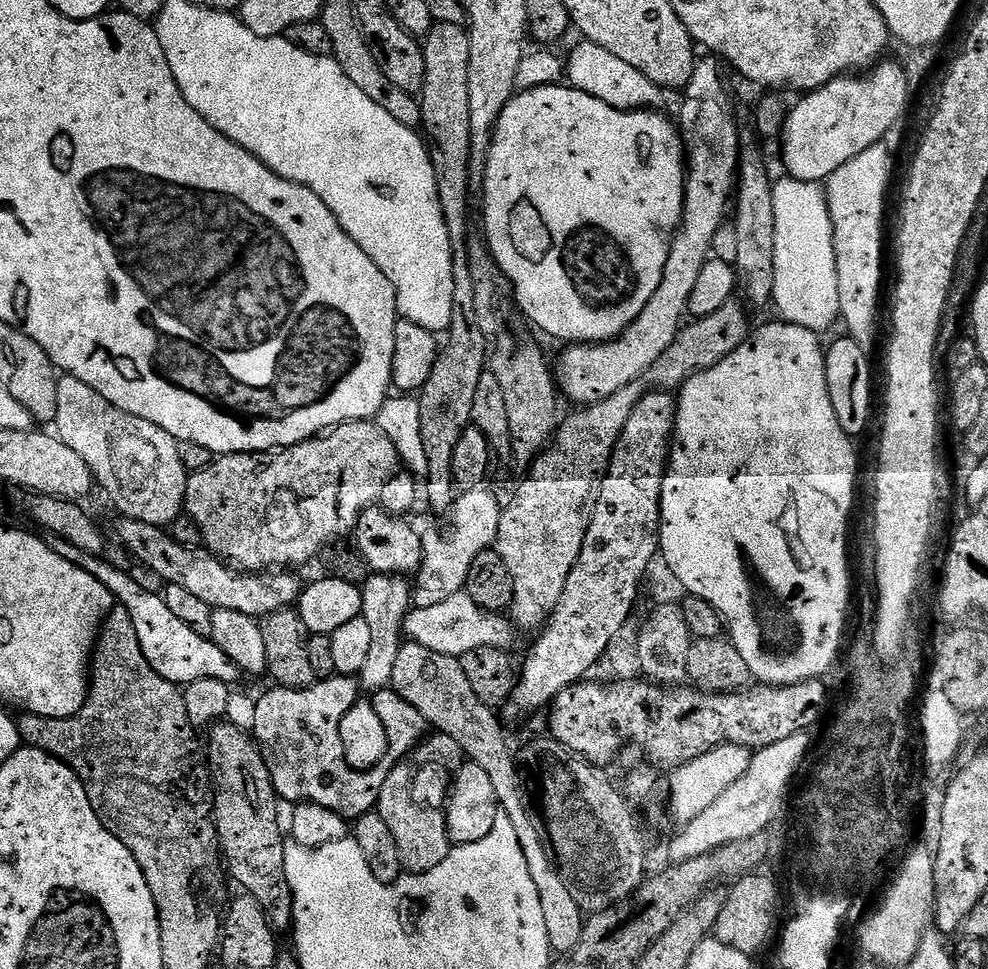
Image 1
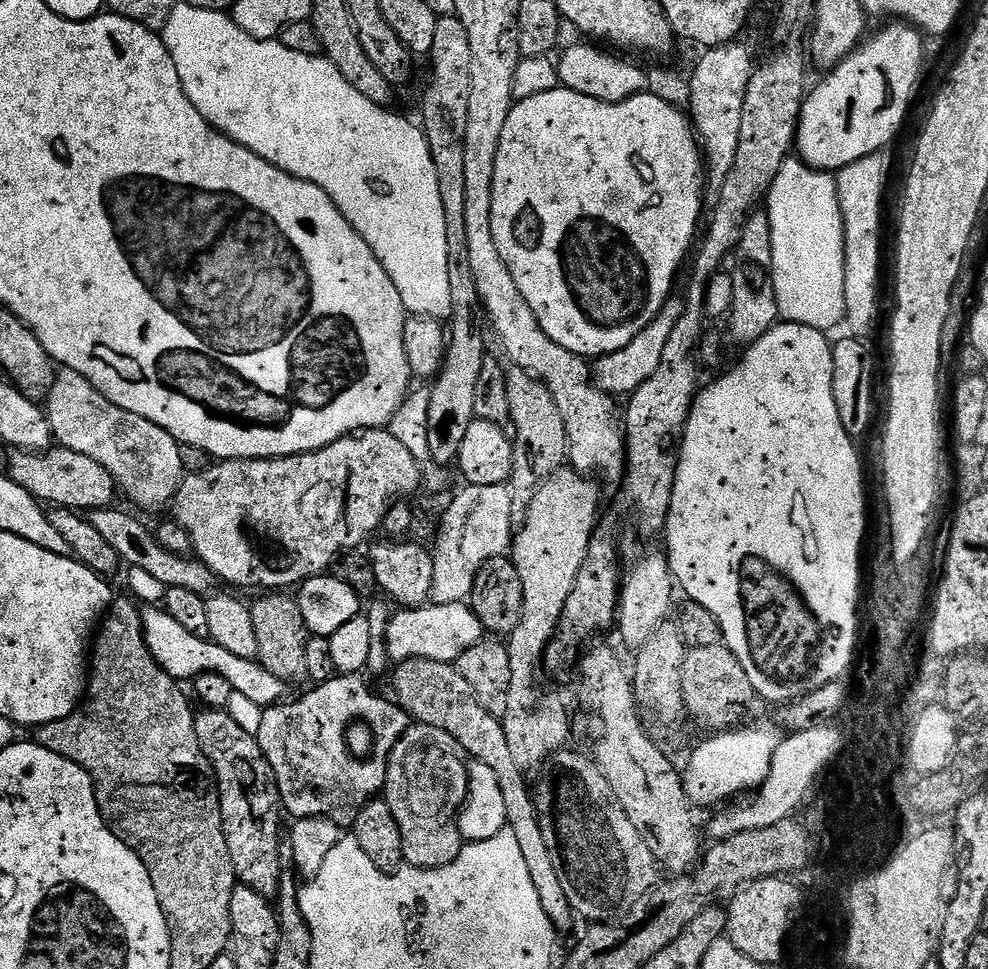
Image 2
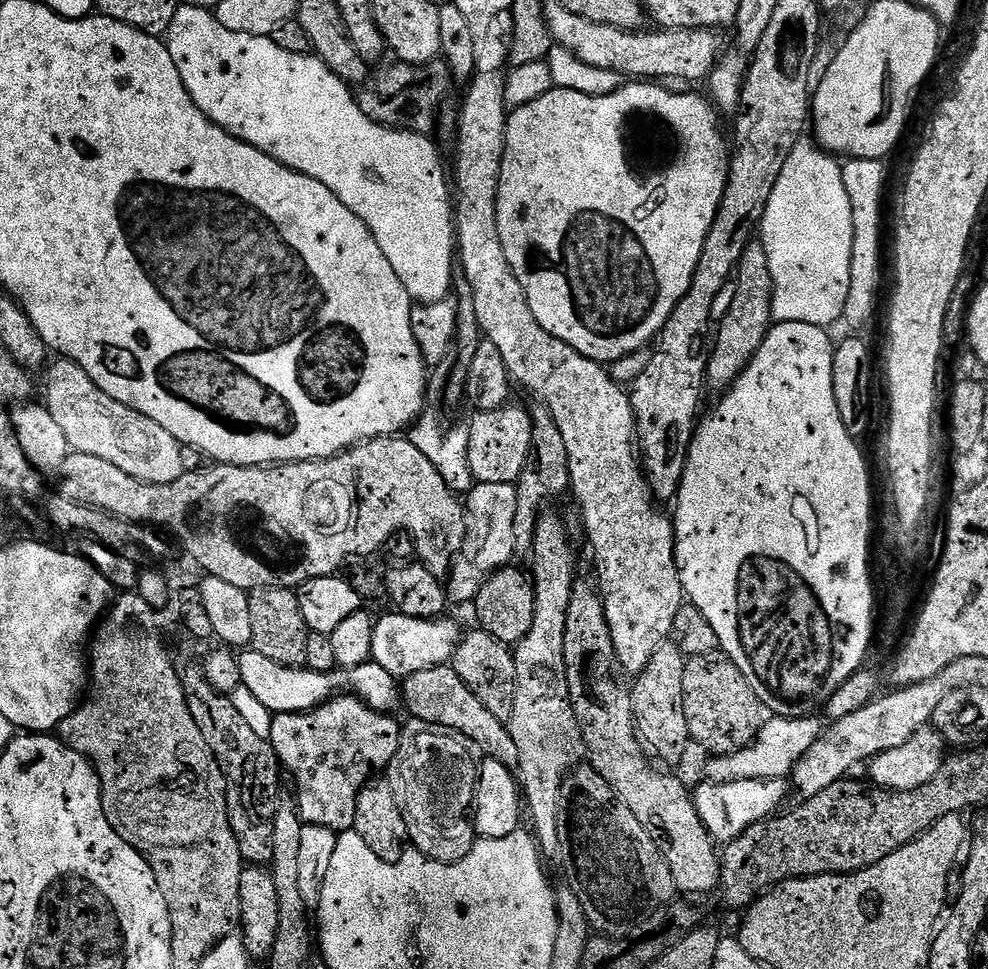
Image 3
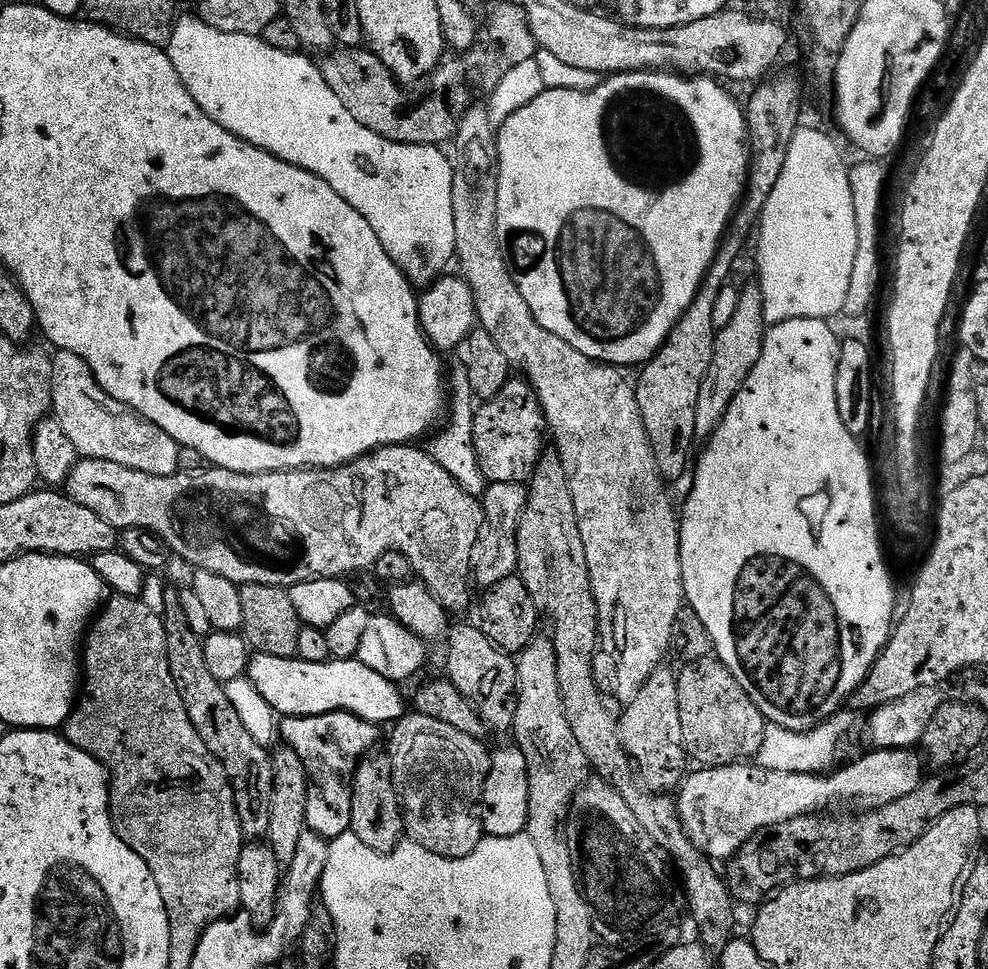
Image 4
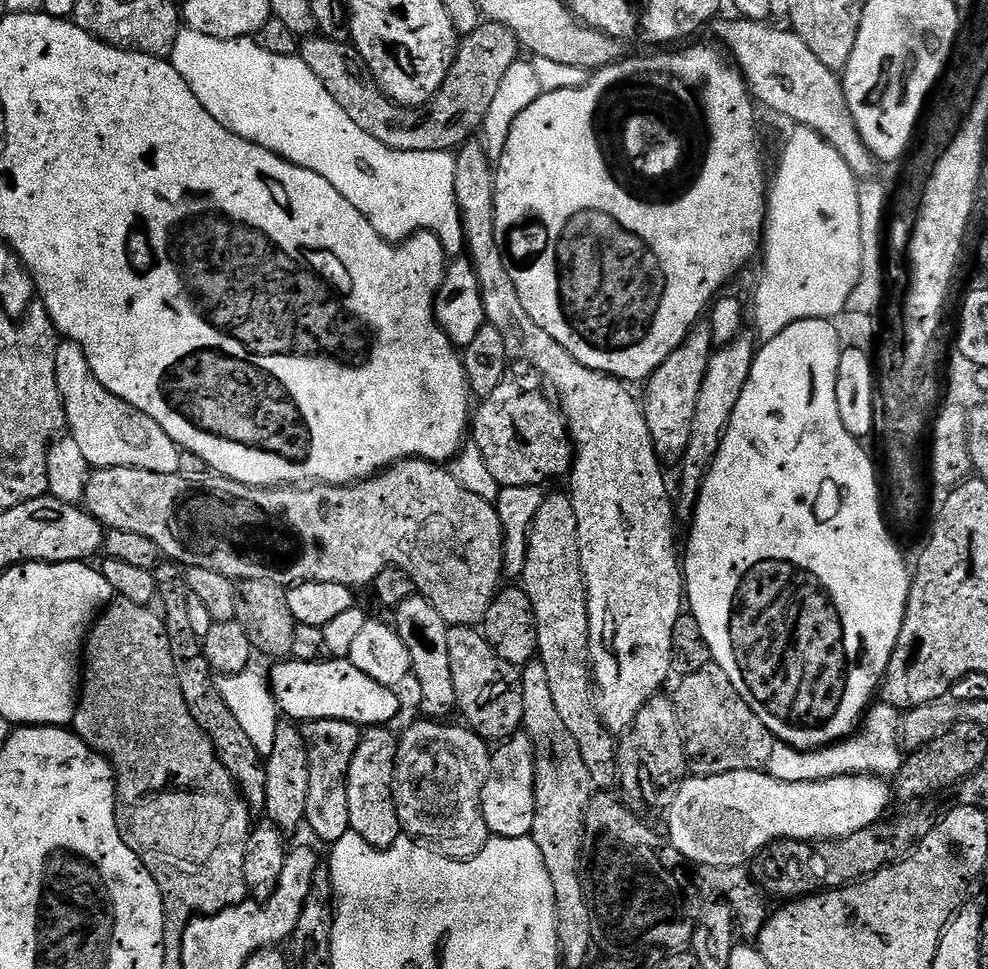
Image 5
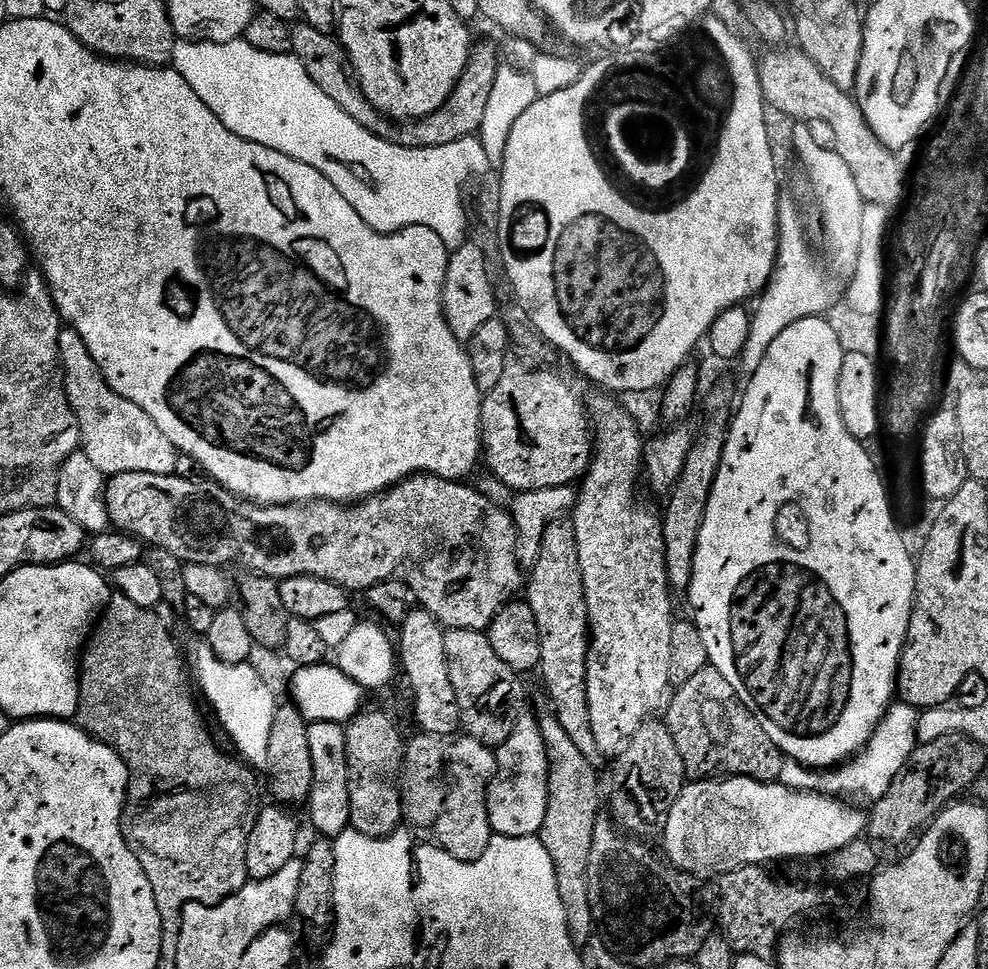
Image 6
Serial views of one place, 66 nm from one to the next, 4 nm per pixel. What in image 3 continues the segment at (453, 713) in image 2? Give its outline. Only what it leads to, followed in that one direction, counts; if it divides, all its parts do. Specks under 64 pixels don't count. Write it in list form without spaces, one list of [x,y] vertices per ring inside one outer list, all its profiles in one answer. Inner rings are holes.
[[[451,666],[418,670],[418,674],[403,677],[402,704],[405,709],[408,707],[407,715],[411,719],[446,726],[466,737],[479,751],[481,748],[487,759],[502,762],[502,766],[513,770],[519,769],[518,750],[514,747],[514,738],[510,738],[507,723],[494,718],[494,714],[490,714],[490,710],[486,710],[486,706],[478,702],[466,682],[458,678]]]

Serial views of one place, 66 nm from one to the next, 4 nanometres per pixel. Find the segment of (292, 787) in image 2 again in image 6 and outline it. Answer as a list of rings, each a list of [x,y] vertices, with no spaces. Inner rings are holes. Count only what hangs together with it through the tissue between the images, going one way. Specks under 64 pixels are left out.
[[[309,723],[310,762],[314,762],[314,782],[308,795],[306,811],[324,838],[335,838],[349,831],[350,794],[348,793],[348,755],[344,749],[344,728],[339,724]]]

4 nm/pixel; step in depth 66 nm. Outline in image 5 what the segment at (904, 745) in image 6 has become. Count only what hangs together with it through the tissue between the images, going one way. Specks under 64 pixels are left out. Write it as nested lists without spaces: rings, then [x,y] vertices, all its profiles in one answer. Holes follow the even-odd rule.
[[[876,702],[864,713],[864,719],[855,733],[837,743],[815,750],[801,750],[778,742],[774,746],[770,774],[782,782],[818,782],[835,776],[861,774],[881,778],[895,777],[906,759],[900,742],[901,719],[901,709],[892,704]]]

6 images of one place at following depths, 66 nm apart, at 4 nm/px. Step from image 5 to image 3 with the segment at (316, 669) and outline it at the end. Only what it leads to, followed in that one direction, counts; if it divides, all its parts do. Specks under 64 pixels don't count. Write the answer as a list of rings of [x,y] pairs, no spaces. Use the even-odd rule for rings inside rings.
[[[244,650],[239,653],[240,658],[240,682],[243,688],[250,690],[250,694],[254,694],[254,698],[258,698],[258,702],[262,702],[262,706],[266,706],[266,710],[270,710],[273,714],[278,712],[309,712],[312,708],[317,708],[319,704],[325,704],[327,700],[331,700],[333,696],[343,693],[347,690],[358,700],[363,700],[374,709],[375,712],[395,713],[402,704],[402,684],[397,677],[390,674],[390,670],[382,670],[382,666],[374,663],[363,664],[357,668],[347,670],[337,670],[334,672],[312,672],[308,667],[287,668],[286,666],[278,666],[278,662],[270,662],[270,658],[266,658],[263,654],[251,650]]]

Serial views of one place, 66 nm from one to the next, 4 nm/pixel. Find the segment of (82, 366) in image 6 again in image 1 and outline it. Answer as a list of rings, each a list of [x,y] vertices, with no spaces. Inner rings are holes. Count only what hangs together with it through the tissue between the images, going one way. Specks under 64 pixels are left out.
[[[64,374],[58,379],[58,414],[54,432],[66,446],[70,446],[70,450],[86,458],[93,481],[104,487],[121,517],[164,528],[184,512],[190,473],[182,466],[182,458],[178,458],[177,440],[166,434],[166,430],[154,426],[154,422],[118,410],[118,406],[106,402],[98,390]]]

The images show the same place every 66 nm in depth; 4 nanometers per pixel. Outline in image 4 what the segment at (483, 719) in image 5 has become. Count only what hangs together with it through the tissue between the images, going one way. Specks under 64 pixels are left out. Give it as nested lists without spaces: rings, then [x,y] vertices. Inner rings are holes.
[[[453,623],[448,630],[448,672],[447,679],[475,706],[489,729],[497,728],[507,733],[516,713],[516,662],[509,653],[503,652],[475,623]]]

